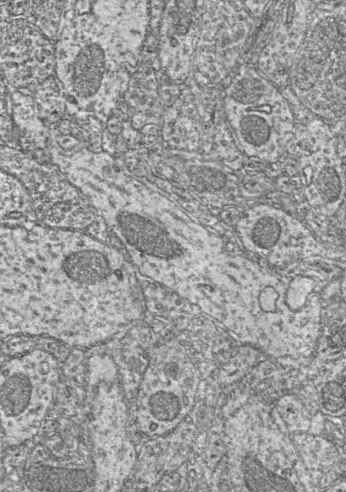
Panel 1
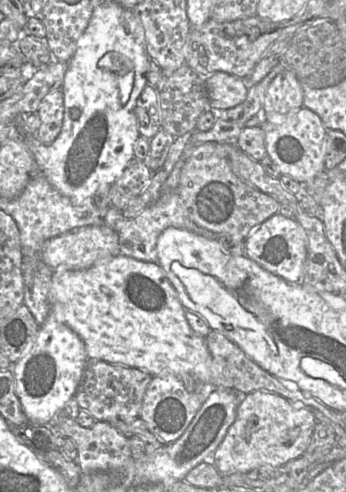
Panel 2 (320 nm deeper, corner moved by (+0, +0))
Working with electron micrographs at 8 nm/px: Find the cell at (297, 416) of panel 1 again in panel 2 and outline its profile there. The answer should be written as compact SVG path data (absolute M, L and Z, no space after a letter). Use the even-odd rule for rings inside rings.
M265 391L240 396L236 418L212 458L221 475L248 472L265 465L282 466L305 453L317 423L309 409Z

